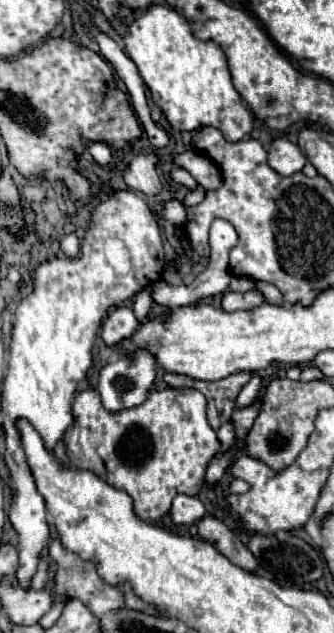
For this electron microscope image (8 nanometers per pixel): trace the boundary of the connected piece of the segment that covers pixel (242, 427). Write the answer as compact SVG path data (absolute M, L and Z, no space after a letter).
M256 402L256 404L248 406L248 408L242 408L242 410L234 410L234 414L232 414L232 422L234 422L234 428L236 428L240 448L242 448L242 438L246 436L250 424L254 422L258 408L260 408L260 402Z

